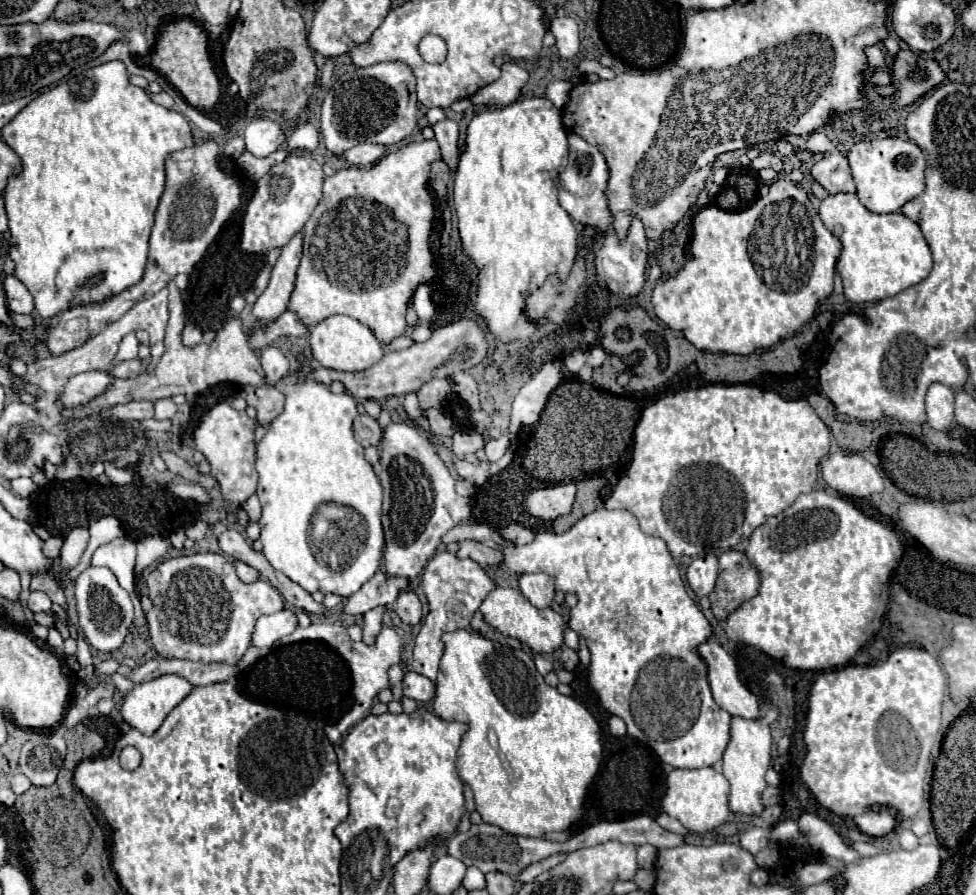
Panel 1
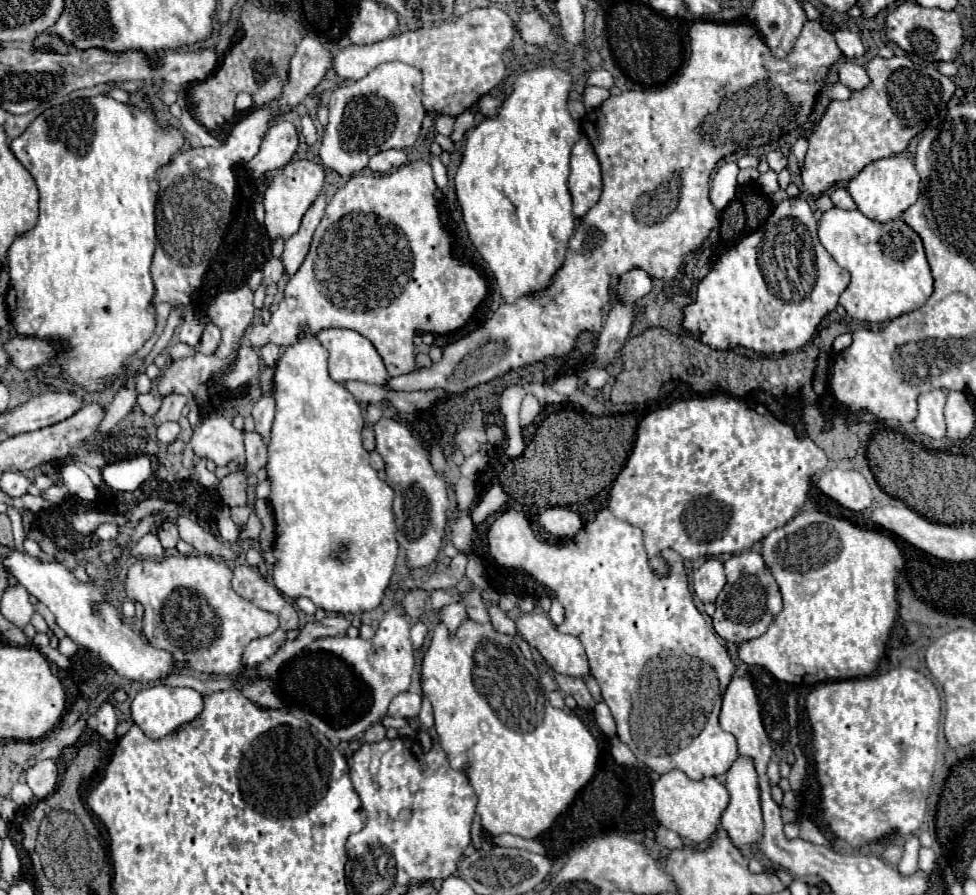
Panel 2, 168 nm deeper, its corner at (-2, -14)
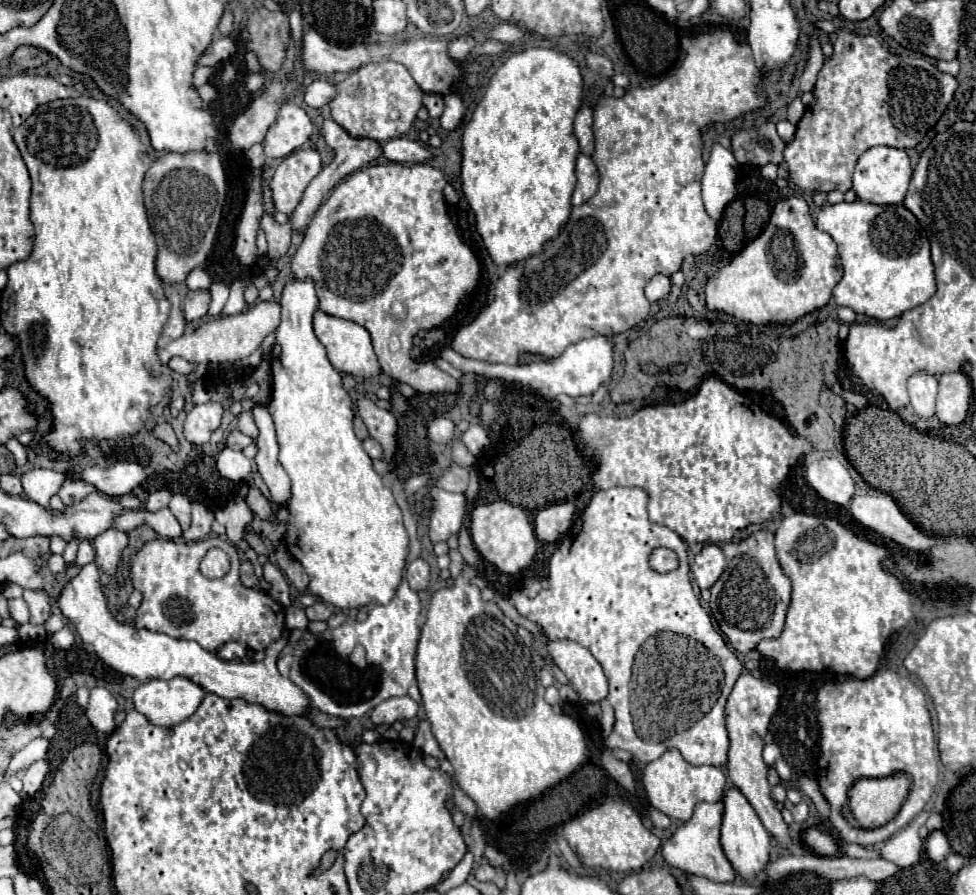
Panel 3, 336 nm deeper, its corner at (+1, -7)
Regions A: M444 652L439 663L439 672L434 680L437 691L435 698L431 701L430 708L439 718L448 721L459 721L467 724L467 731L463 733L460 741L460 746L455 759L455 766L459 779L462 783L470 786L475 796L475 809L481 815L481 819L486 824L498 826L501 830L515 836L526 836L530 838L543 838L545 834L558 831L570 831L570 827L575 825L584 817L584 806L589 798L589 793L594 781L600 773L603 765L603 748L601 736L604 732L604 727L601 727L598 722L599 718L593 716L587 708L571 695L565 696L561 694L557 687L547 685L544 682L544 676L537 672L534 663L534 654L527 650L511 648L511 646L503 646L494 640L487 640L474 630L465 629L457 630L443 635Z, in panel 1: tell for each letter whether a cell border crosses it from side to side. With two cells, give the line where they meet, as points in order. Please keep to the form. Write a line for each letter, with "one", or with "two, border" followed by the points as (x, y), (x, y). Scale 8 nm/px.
A: one

